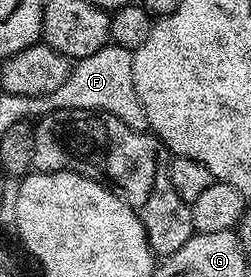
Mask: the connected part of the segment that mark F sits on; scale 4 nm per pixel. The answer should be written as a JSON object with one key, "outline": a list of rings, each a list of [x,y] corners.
{"outline":[[[111,42],[105,44],[102,50],[75,61],[70,78],[66,78],[66,82],[62,82],[54,94],[43,97],[42,104],[48,110],[77,108],[108,112],[114,118],[126,122],[130,130],[149,131],[146,110],[142,110],[142,102],[138,102],[138,94],[134,90],[132,52]]]}

